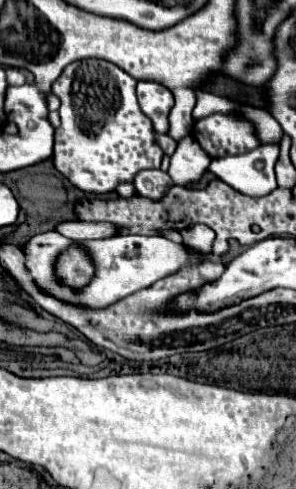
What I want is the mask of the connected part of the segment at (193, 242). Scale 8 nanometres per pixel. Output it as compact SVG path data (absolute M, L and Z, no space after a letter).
M193 223L181 231L182 242L202 253L211 253L215 233L203 223Z

